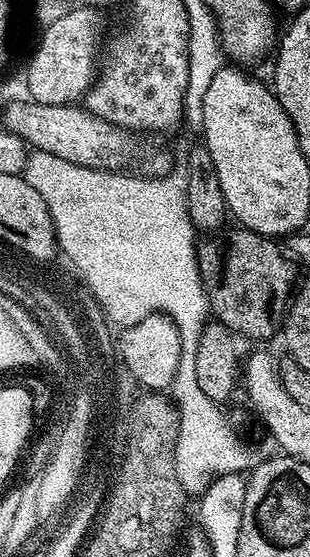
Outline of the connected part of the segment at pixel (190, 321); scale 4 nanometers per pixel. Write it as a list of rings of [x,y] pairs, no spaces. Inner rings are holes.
[[[33,150],[25,161],[23,176],[37,176],[37,184],[47,192],[47,196],[75,198],[75,208],[69,210],[73,214],[63,214],[63,230],[57,236],[63,236],[62,246],[69,254],[73,253],[85,278],[113,318],[121,322],[133,322],[137,326],[139,320],[147,316],[166,314],[181,333],[181,363],[171,387],[171,397],[179,416],[179,436],[175,440],[175,472],[186,495],[200,496],[219,476],[251,472],[259,464],[274,457],[275,443],[268,436],[262,437],[262,442],[249,450],[248,444],[229,427],[221,411],[224,409],[208,396],[203,396],[203,388],[199,388],[199,380],[195,380],[195,348],[199,348],[199,336],[211,315],[197,267],[197,242],[193,221],[187,212],[187,176],[184,169],[174,168],[162,178],[130,176],[125,172],[92,170],[71,164],[71,160],[59,160],[59,156],[51,156],[51,152]]]

